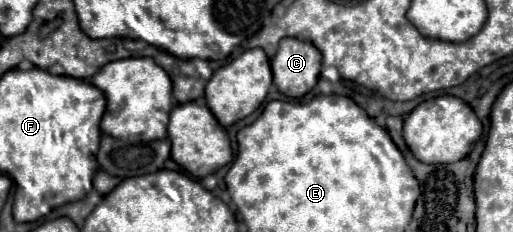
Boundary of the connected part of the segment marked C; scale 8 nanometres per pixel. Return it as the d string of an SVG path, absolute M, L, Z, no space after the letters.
M298 38L280 40L278 52L272 58L276 88L290 98L304 96L318 82L320 62L322 56L314 44Z

